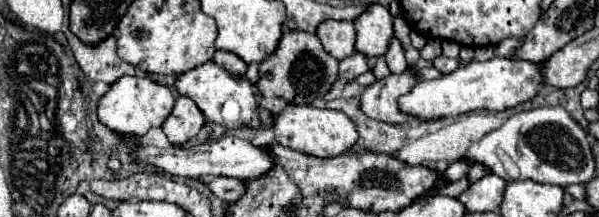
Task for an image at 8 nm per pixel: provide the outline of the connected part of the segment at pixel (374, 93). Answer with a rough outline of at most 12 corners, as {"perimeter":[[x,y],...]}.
{"perimeter":[[390,74],[362,92],[364,114],[388,124],[414,120],[398,108],[418,76]]}

